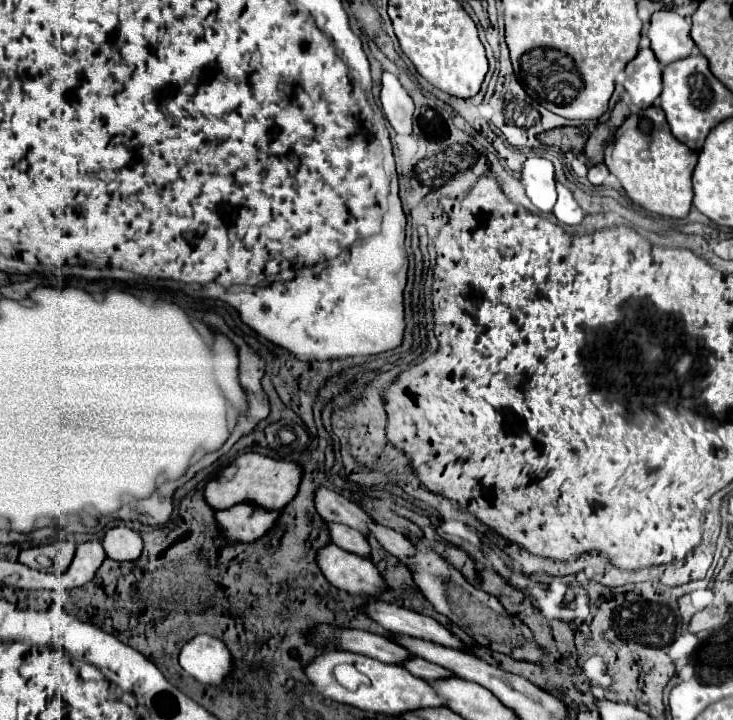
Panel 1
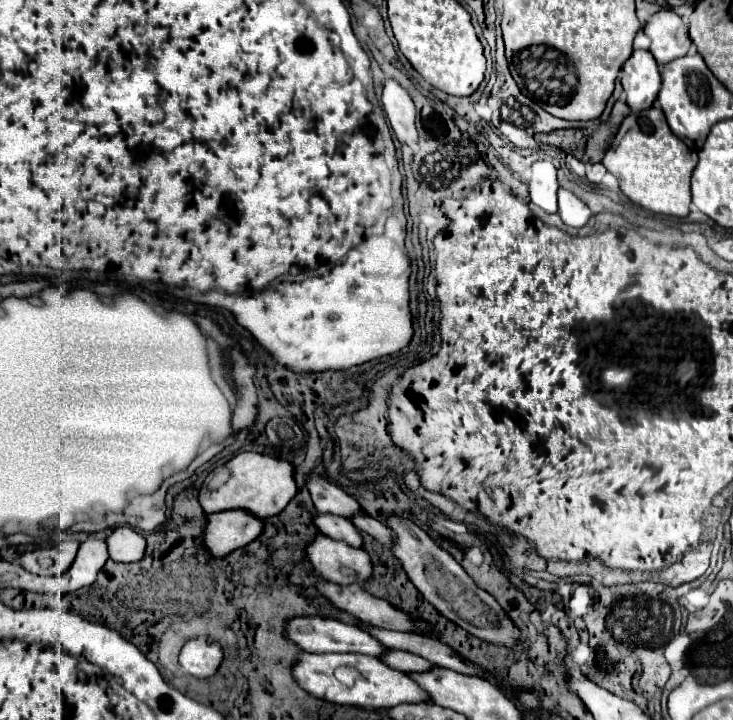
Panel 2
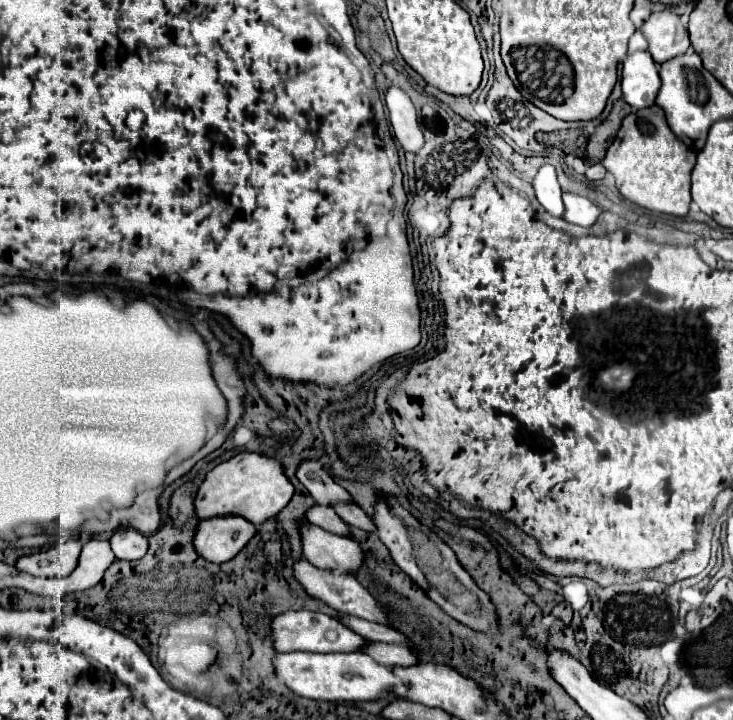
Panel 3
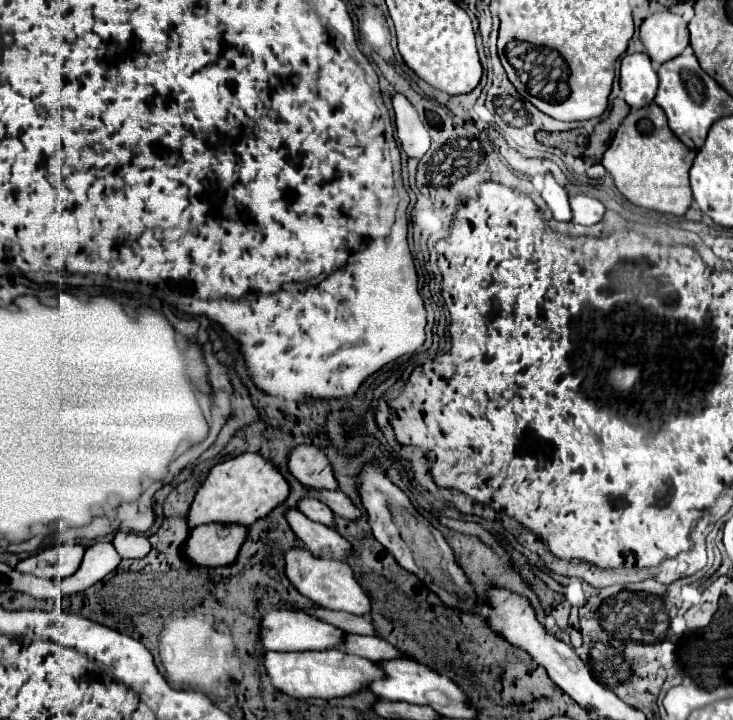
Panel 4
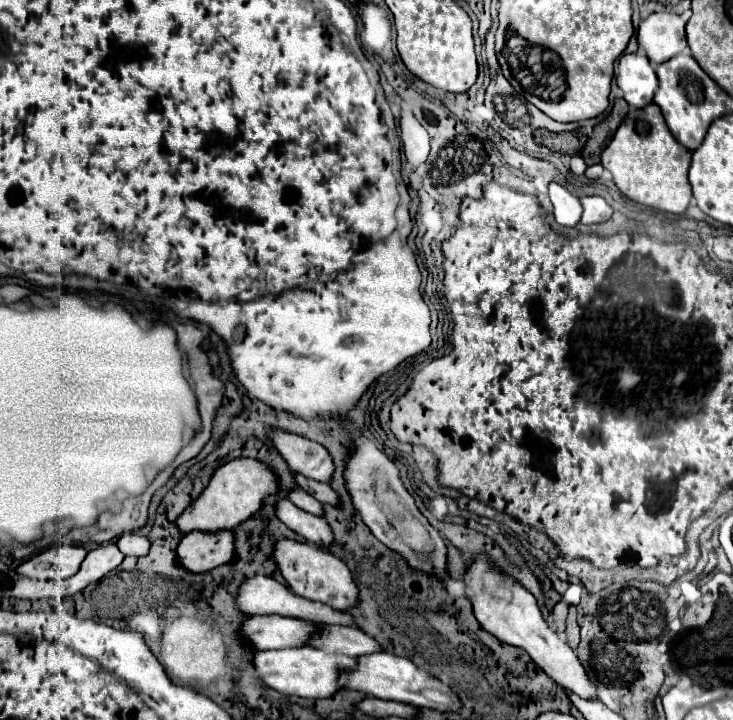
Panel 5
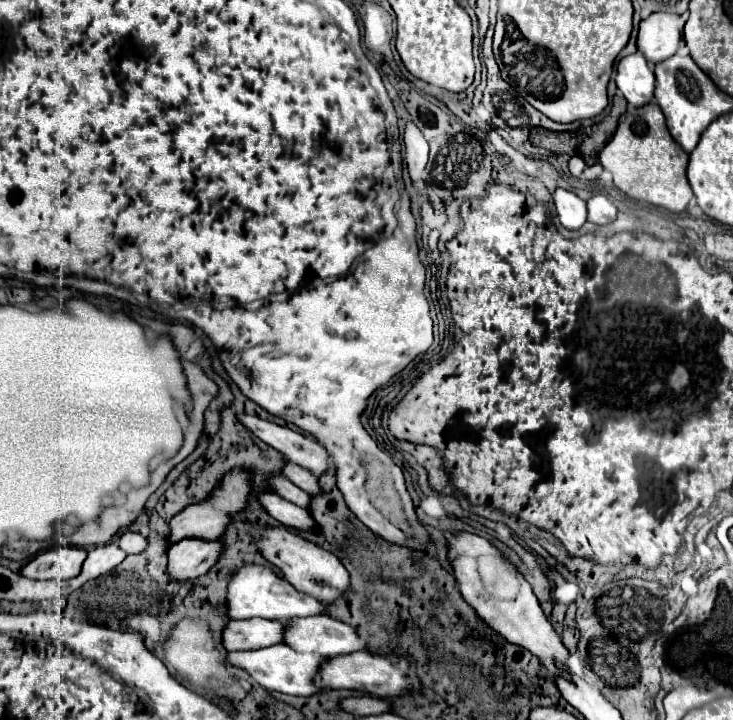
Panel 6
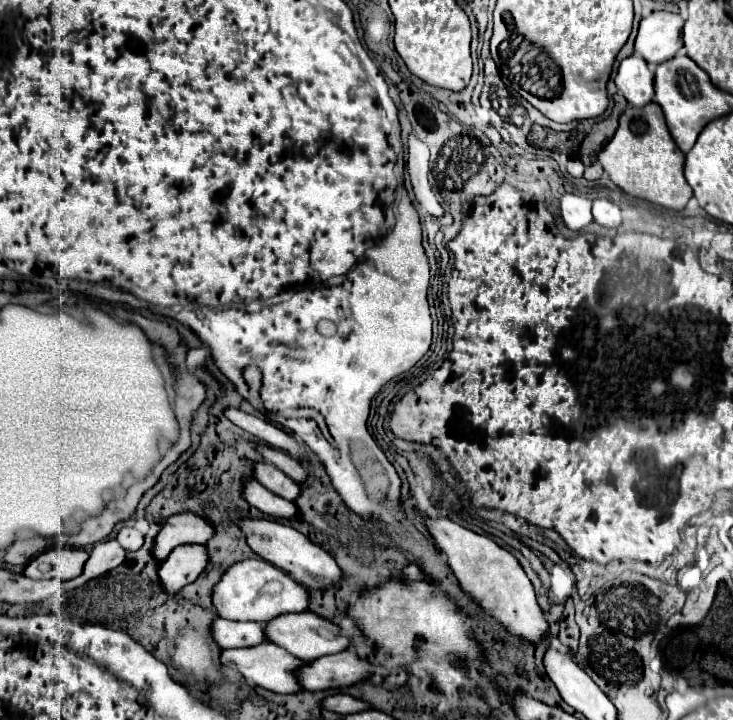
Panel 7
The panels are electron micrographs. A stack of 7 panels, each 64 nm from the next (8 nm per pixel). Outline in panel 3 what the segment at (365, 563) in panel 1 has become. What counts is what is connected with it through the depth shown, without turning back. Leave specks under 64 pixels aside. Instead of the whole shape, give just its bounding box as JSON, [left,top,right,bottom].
[300,520,364,574]

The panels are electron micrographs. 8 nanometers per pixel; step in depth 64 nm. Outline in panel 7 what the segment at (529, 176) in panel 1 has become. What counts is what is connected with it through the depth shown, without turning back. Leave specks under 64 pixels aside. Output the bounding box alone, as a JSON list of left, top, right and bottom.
[560,194,592,230]

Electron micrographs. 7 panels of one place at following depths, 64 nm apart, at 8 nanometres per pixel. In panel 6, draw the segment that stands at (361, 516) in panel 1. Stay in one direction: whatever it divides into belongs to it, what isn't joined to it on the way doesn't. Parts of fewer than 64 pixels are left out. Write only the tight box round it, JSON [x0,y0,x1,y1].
[236,414,328,476]

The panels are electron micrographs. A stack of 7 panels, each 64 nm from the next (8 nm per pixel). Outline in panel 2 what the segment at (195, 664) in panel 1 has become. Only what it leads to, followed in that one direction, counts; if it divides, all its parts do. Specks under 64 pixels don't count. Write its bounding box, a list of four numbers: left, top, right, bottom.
[180,638,222,678]

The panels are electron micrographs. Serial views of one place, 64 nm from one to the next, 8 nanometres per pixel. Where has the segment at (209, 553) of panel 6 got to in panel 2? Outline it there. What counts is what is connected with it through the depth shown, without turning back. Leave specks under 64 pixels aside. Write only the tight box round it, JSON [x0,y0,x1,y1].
[202,510,264,558]

